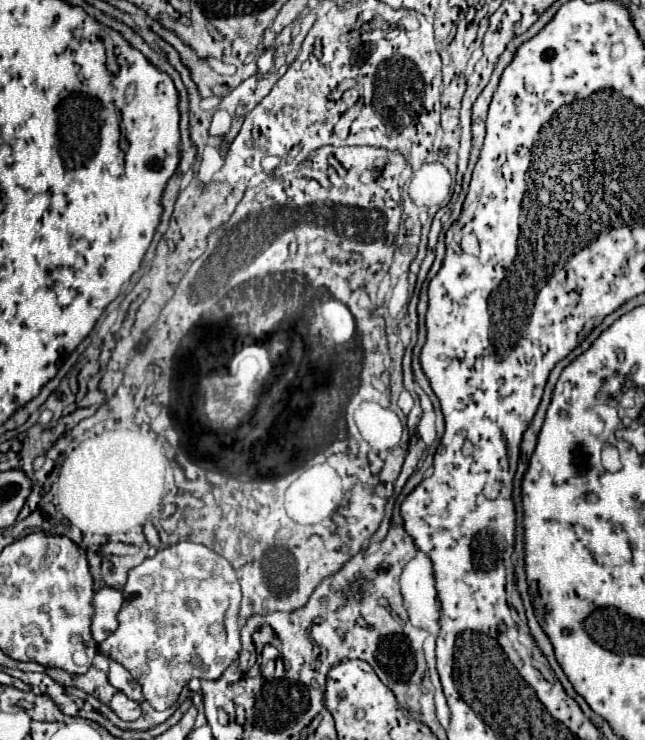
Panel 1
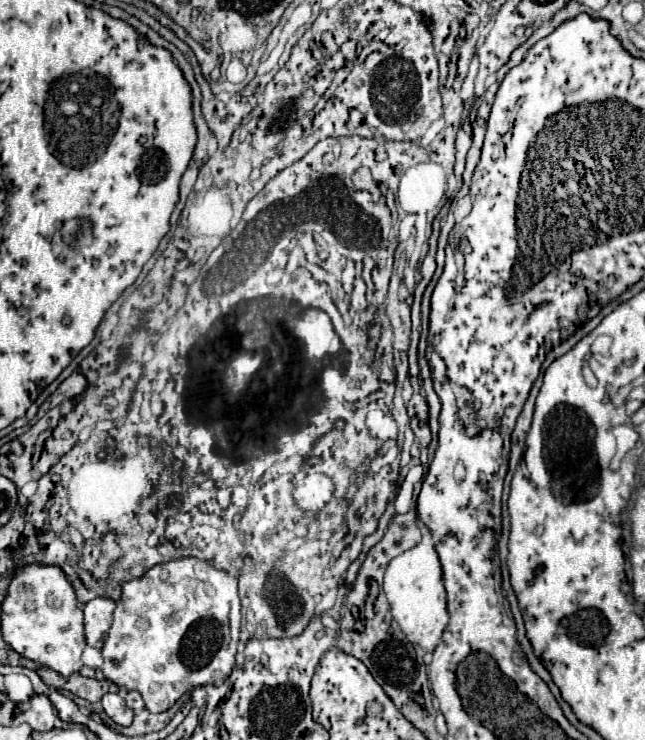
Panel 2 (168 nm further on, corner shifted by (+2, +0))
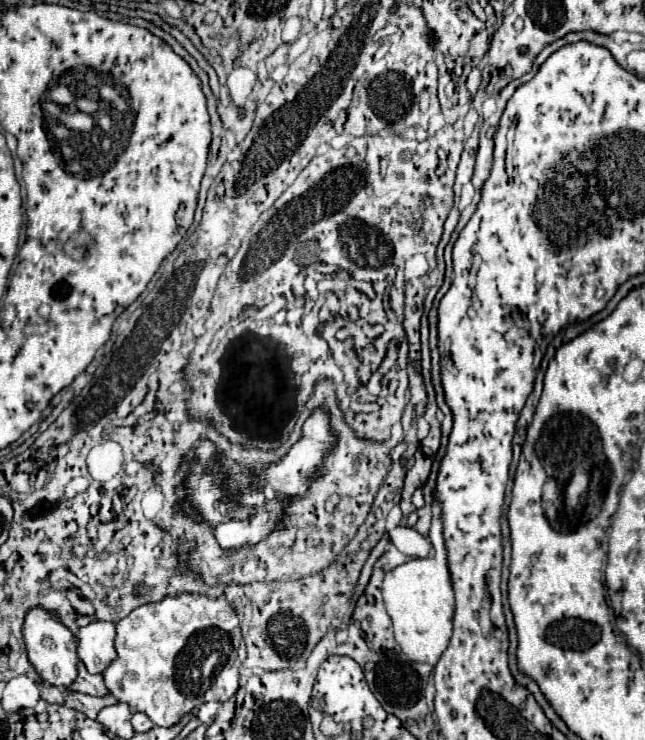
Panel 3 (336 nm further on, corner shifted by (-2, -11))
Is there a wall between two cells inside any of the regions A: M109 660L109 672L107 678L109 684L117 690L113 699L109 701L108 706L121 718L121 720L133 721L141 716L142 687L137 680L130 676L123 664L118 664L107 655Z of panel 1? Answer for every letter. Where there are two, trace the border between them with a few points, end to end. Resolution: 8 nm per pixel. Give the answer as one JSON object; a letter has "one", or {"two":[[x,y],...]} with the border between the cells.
{"A":{"two":[[117,691],[122,691],[131,699],[140,702]]}}

